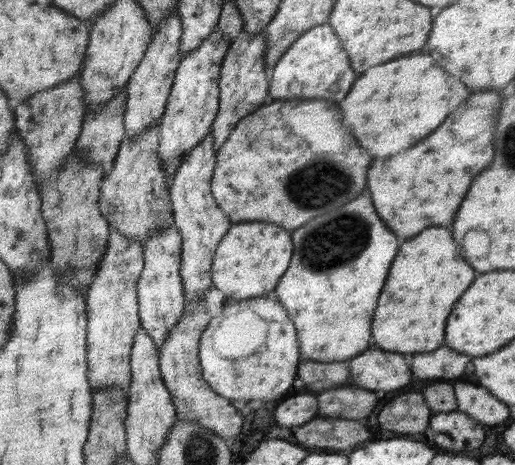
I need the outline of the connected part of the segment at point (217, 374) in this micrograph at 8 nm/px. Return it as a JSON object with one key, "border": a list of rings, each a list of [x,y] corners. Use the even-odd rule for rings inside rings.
{"border":[[[251,298],[241,302],[236,300],[237,306],[226,306],[221,313],[207,324],[207,328],[203,330],[203,336],[199,340],[199,362],[201,362],[201,370],[203,370],[203,380],[213,386],[213,390],[217,394],[221,394],[223,398],[229,400],[283,400],[289,396],[289,392],[293,390],[293,382],[297,380],[297,368],[299,368],[299,360],[301,360],[301,348],[299,348],[299,338],[297,338],[297,330],[293,320],[289,318],[287,308],[271,298]],[[241,306],[255,310],[257,314],[261,314],[267,322],[269,322],[269,338],[263,344],[263,348],[259,348],[259,352],[255,356],[249,358],[239,358],[239,360],[227,360],[221,358],[217,354],[217,346],[213,346],[213,334],[217,328],[221,328],[223,320],[241,312]]]}

